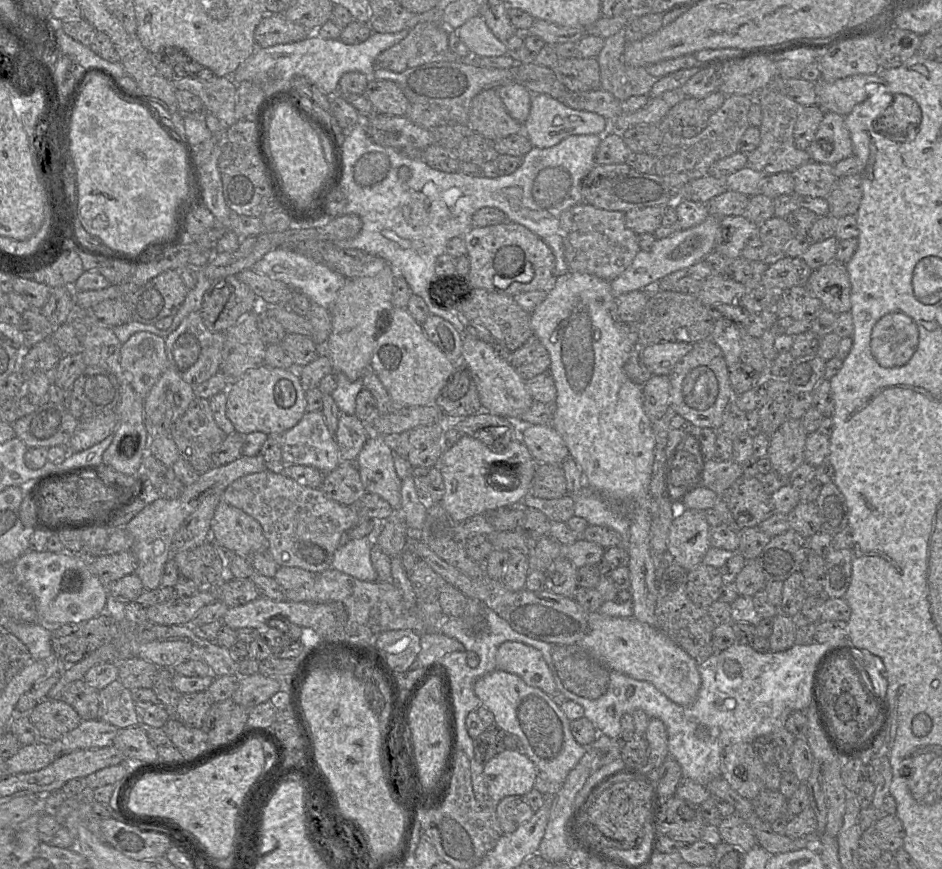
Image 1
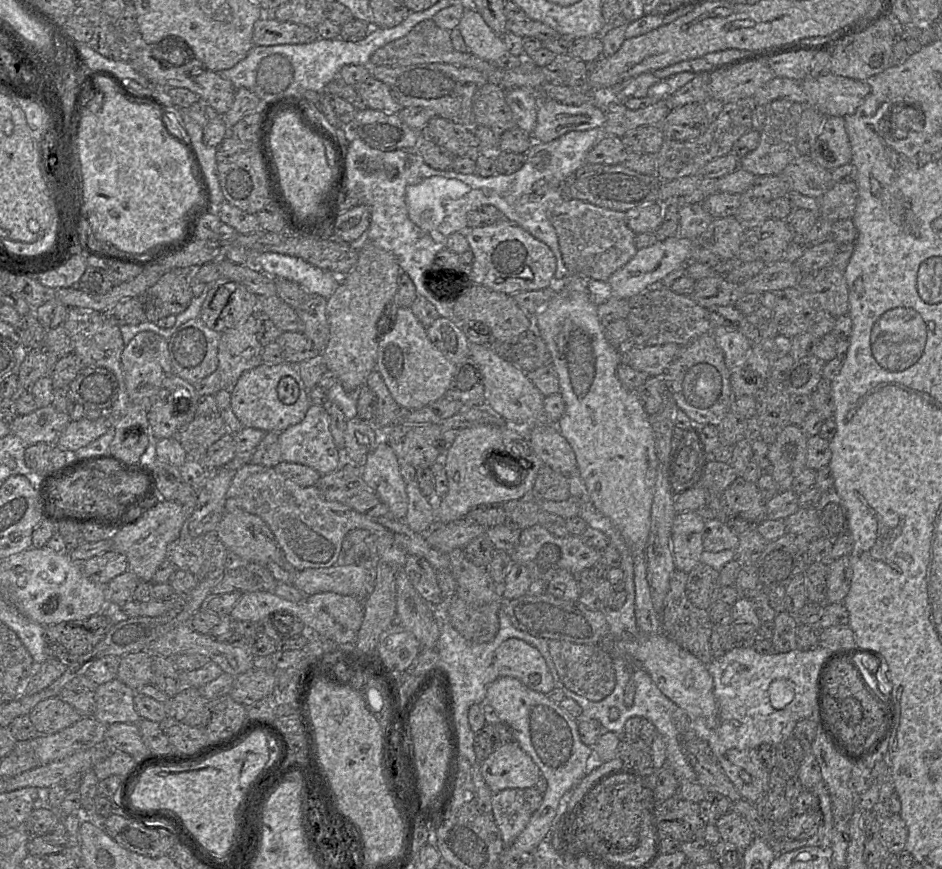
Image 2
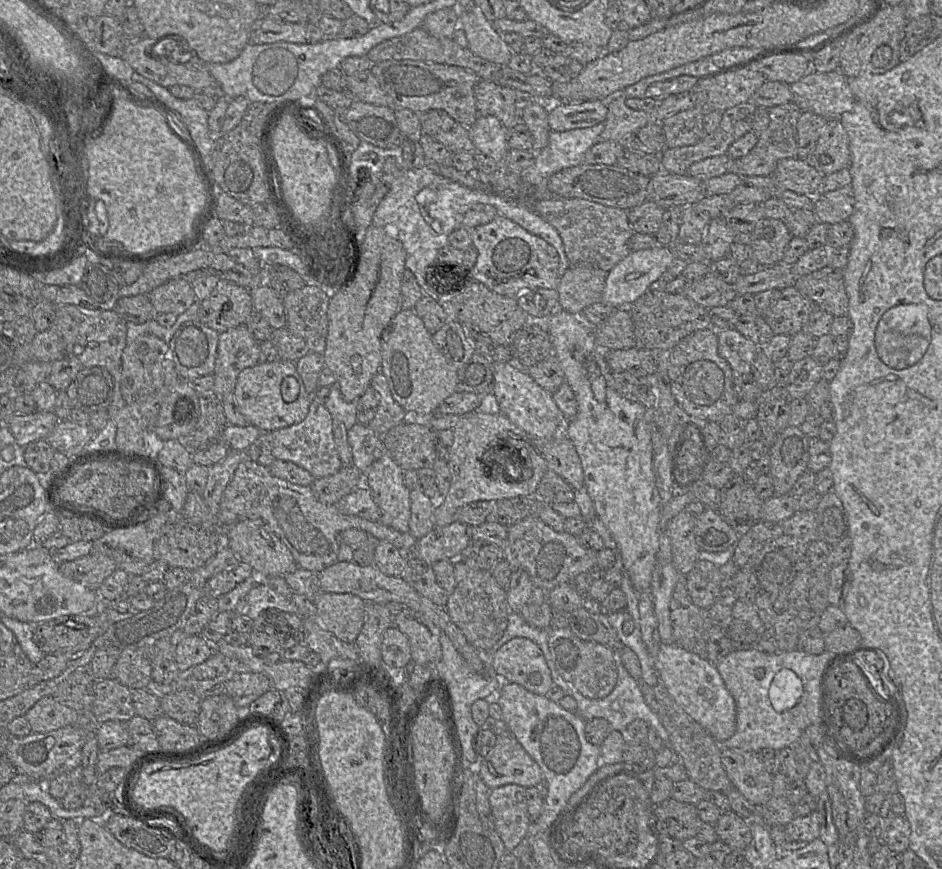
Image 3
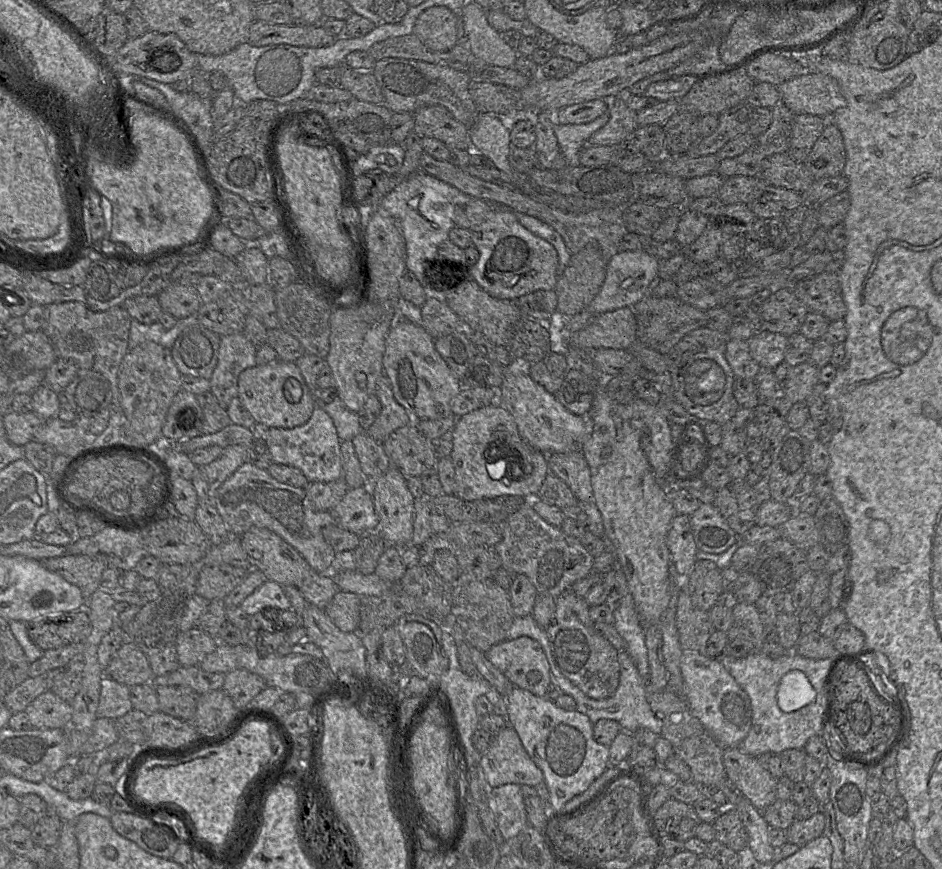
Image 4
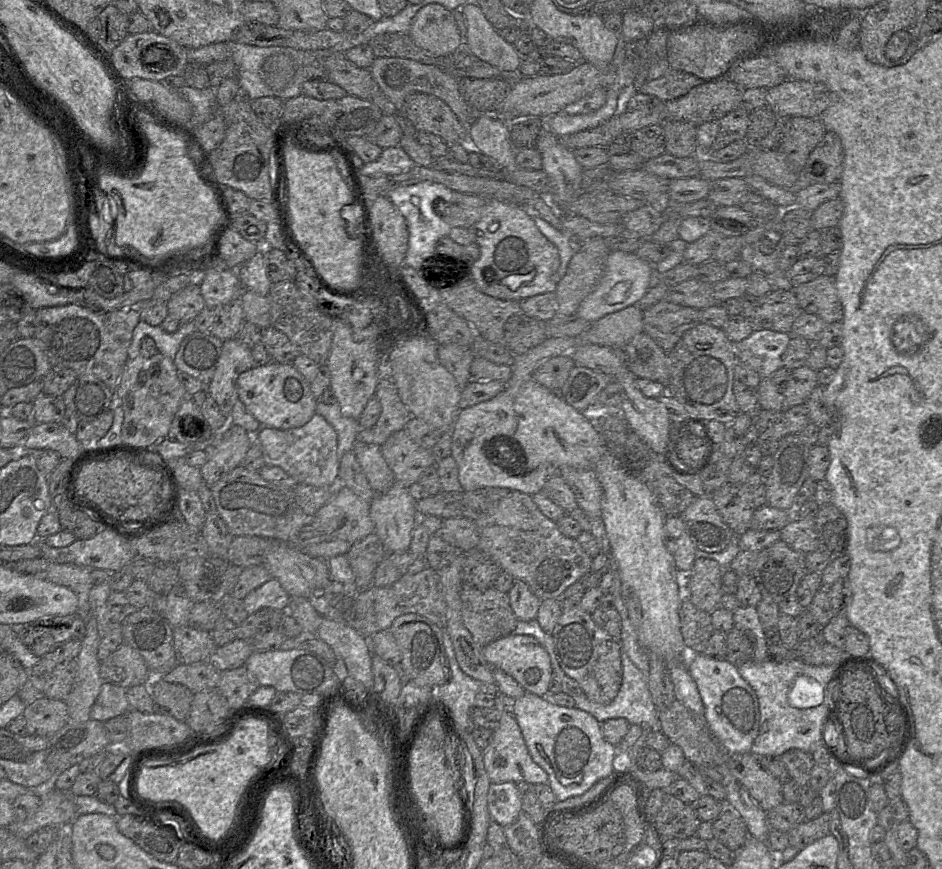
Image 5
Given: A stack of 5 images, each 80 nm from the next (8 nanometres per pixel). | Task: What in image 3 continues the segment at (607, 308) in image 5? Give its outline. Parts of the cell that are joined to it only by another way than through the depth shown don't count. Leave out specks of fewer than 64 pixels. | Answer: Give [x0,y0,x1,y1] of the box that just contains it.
[600,245,675,308]

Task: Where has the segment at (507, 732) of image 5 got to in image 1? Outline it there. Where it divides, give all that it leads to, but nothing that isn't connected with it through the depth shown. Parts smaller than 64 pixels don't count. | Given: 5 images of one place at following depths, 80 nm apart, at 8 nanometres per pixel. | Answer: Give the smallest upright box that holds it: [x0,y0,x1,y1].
[484,749,538,803]

